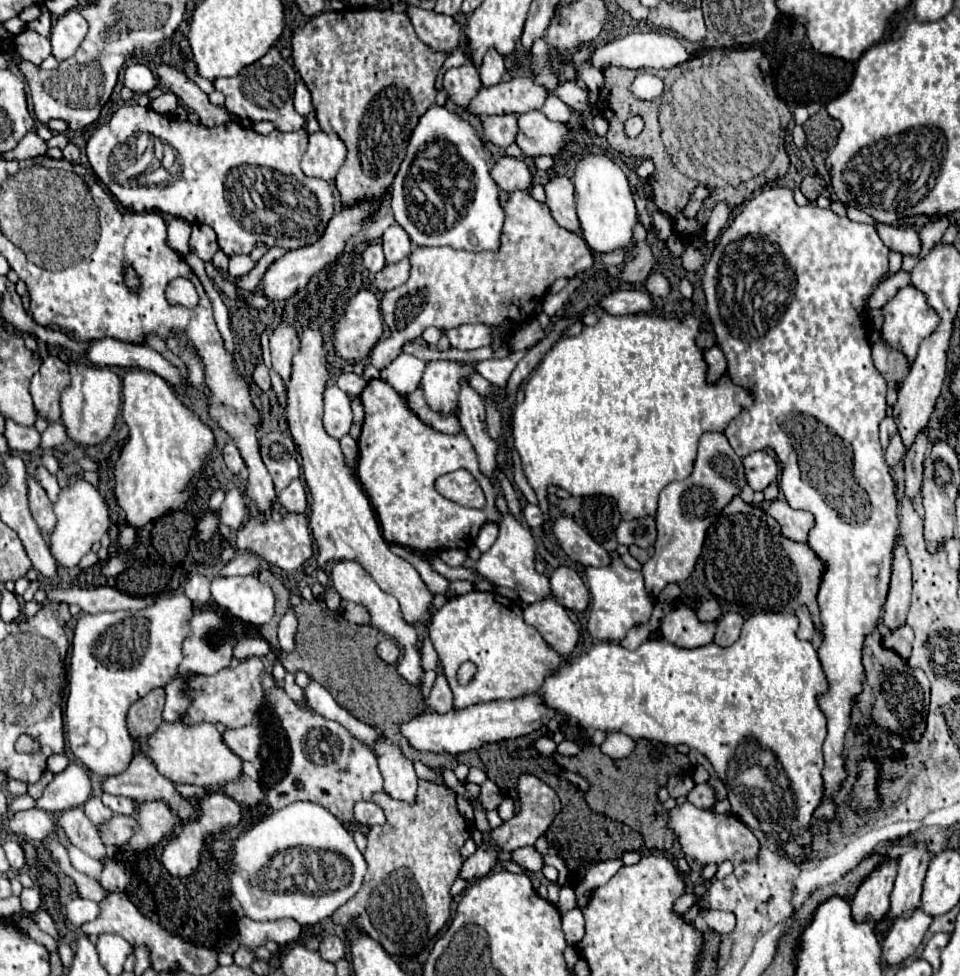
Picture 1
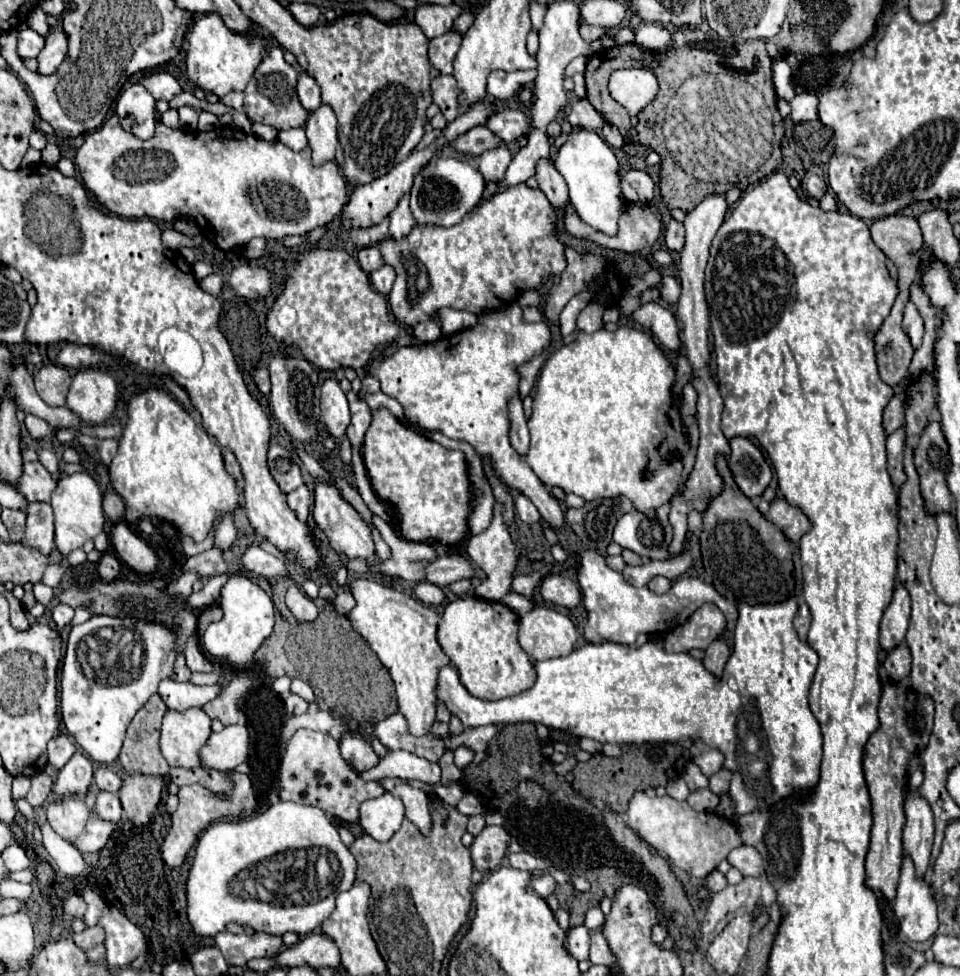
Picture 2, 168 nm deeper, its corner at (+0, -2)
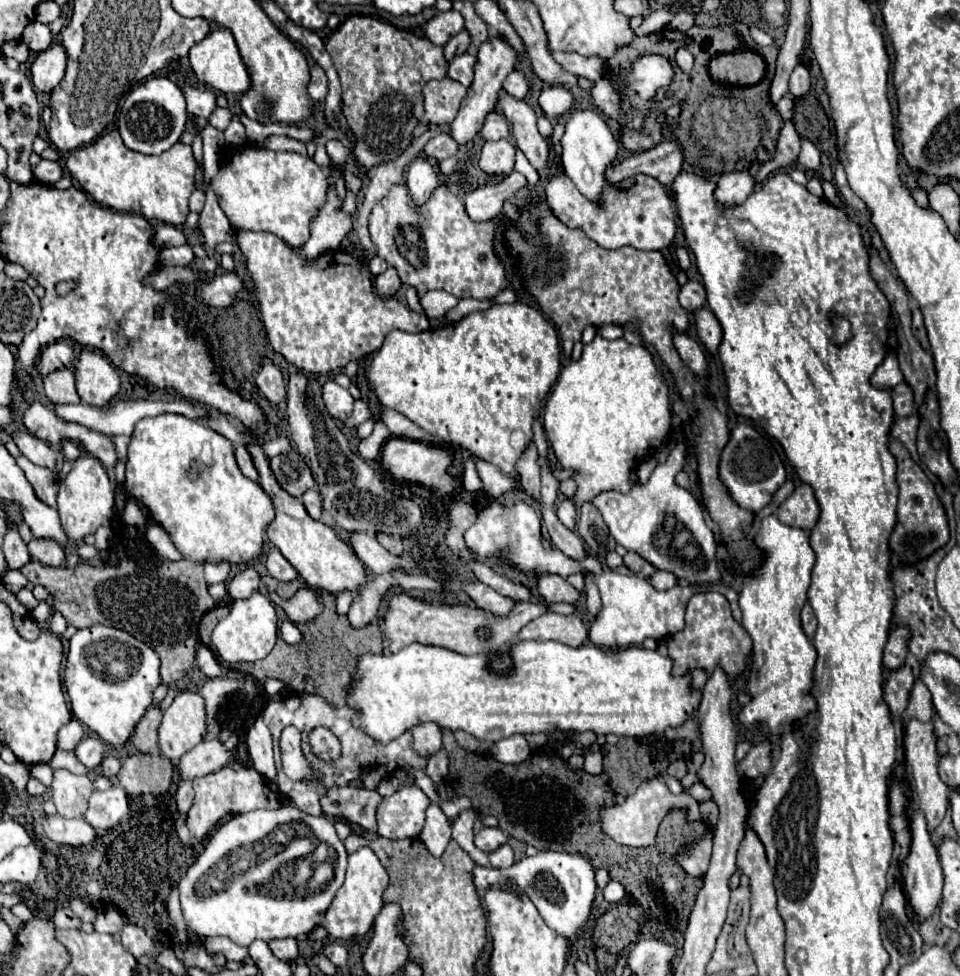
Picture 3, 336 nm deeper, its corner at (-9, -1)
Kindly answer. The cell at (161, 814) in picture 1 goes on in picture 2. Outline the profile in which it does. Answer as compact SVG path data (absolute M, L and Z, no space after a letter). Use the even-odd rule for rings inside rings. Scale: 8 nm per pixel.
M137 774L137 776L125 778L119 790L119 798L133 826L141 828L143 824L151 824L153 814L161 800L161 790L163 790L163 780L159 776Z

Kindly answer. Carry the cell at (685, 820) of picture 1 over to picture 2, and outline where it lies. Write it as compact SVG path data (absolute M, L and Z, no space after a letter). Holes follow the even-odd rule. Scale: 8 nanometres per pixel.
M635 792L625 818L627 826L633 828L645 842L655 846L659 852L665 852L675 866L693 874L695 878L705 878L733 848L743 844L735 824L723 820L723 816L715 816L715 812L697 812L687 802L673 800L671 796L649 796L647 792Z

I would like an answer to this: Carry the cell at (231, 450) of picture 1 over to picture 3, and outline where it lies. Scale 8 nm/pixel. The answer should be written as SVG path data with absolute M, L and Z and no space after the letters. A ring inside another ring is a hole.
M234 445L234 449L236 449L236 461L238 461L238 467L240 467L240 471L246 475L246 477L250 477L252 481L258 481L258 471L256 471L256 467L254 467L254 463L252 463L252 457L250 457L250 453L248 453L248 449L244 447L244 445Z

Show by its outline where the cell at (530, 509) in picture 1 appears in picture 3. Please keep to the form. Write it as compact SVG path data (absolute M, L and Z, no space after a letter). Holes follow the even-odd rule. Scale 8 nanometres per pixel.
M530 443L526 447L526 451L522 453L522 457L516 461L518 479L532 499L538 499L538 493L540 493L540 463L538 463L538 459L540 459L540 455L536 451L536 445Z

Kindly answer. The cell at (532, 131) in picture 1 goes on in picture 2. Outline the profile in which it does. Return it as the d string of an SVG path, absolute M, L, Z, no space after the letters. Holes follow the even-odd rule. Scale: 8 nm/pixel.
M501 110L497 114L493 114L489 120L487 120L487 126L499 134L501 140L505 142L511 142L519 136L527 136L527 112L523 110Z

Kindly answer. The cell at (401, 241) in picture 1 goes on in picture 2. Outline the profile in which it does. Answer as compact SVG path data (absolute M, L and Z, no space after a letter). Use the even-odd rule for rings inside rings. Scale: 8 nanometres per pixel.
M403 196L401 202L397 204L397 208L389 214L389 238L391 240L401 240L403 236L407 236L407 232L411 232L411 228L415 226L415 220L409 212L409 196Z

